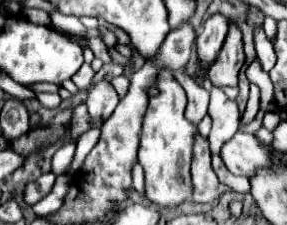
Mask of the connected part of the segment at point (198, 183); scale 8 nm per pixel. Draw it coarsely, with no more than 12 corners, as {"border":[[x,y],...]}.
{"border":[[209,141],[193,143],[191,199],[209,203],[231,191],[213,167]]}

